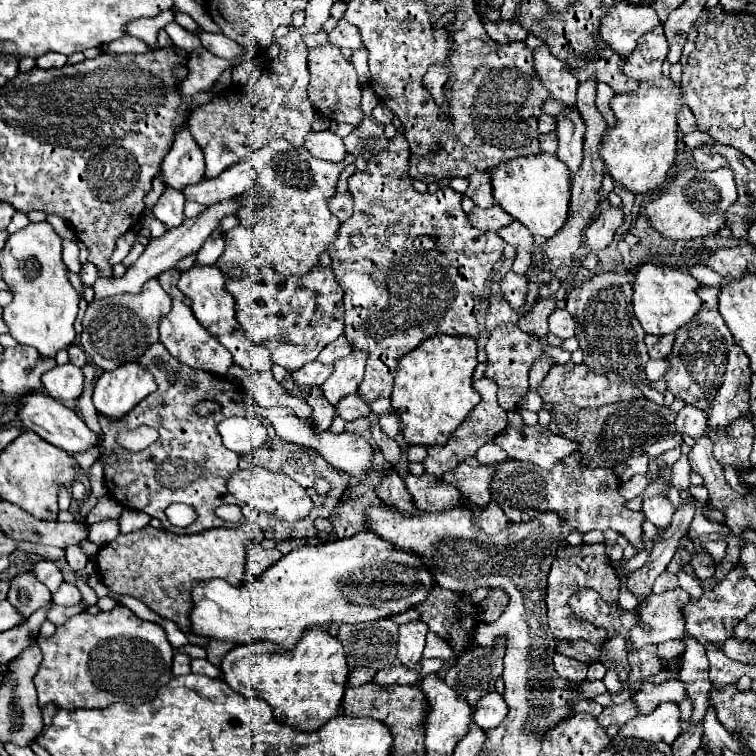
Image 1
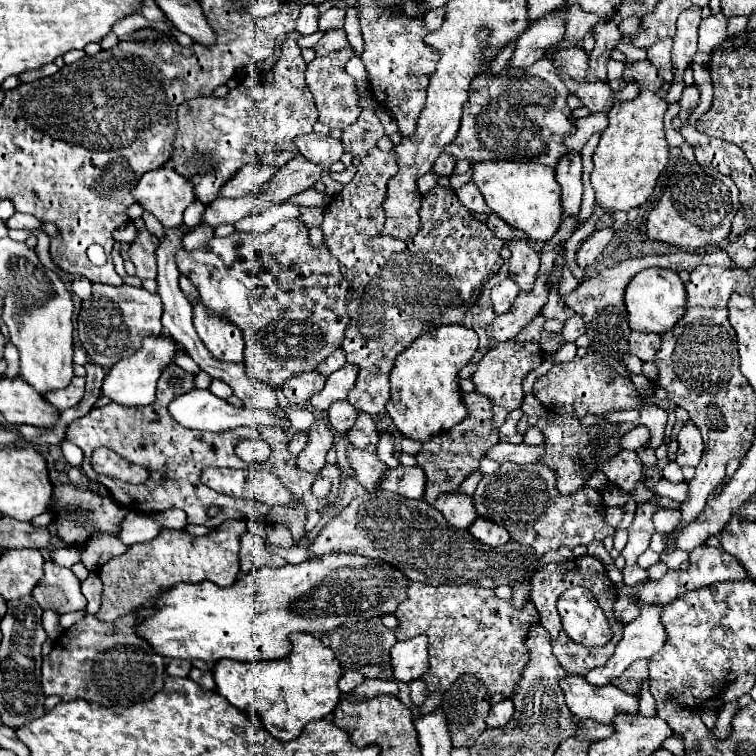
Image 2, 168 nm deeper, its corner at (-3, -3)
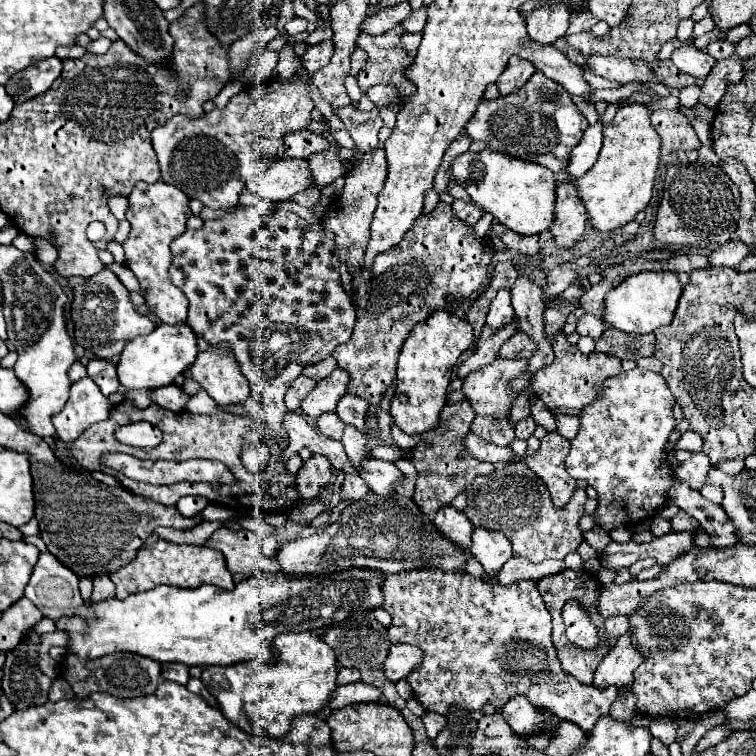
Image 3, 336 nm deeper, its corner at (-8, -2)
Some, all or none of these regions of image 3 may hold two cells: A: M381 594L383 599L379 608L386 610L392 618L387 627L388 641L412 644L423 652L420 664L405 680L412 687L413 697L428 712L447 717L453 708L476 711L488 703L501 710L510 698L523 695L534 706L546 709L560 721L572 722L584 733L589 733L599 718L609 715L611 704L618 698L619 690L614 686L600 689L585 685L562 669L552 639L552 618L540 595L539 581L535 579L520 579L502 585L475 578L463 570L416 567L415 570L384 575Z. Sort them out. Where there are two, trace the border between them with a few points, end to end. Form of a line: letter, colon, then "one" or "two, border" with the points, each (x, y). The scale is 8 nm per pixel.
A: one

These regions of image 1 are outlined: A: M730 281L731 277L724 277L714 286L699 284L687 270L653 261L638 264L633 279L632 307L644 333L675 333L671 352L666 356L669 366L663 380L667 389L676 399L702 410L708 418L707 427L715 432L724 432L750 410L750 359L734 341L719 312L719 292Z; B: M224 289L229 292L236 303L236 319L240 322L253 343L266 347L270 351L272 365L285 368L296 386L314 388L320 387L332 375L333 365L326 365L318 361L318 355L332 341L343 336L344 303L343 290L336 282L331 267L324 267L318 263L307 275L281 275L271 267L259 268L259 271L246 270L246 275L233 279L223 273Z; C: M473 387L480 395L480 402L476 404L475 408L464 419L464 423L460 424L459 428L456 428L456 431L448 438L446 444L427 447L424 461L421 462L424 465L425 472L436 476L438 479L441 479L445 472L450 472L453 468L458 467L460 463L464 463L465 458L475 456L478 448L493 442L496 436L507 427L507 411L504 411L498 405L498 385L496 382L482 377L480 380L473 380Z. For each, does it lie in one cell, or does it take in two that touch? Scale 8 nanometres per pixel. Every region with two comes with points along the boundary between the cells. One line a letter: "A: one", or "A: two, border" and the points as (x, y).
A: two, border (698, 283), (695, 290), (701, 305), (694, 317), (674, 332)
B: two, border (317, 359), (305, 363), (289, 373)
C: one

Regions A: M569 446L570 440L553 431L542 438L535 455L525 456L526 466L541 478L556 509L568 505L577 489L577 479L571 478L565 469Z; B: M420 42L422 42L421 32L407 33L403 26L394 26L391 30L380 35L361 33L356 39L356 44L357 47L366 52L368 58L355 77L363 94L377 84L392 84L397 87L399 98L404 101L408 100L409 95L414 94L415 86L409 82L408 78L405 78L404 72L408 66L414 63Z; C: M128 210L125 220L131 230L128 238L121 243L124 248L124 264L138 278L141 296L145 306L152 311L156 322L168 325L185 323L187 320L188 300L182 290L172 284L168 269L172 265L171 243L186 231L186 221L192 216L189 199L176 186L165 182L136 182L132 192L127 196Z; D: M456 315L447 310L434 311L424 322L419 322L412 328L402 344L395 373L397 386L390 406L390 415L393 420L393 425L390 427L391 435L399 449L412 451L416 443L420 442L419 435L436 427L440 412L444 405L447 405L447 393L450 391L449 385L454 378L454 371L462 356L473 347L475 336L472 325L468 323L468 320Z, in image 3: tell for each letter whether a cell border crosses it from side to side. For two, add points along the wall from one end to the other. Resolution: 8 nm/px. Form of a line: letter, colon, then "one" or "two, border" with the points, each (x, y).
A: one
B: two, border (405, 32), (399, 40), (402, 48), (413, 57)
C: one
D: two, border (393, 425), (397, 425), (406, 433), (418, 435)

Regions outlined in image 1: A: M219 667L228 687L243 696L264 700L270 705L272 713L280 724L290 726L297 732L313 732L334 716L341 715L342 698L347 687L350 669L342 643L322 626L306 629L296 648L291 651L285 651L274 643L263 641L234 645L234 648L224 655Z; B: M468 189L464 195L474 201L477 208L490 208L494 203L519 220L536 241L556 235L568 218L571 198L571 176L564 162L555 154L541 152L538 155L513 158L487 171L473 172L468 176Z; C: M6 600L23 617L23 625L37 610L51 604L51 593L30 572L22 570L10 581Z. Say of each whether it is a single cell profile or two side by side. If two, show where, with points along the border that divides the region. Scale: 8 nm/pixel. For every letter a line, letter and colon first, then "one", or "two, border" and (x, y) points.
A: one
B: two, border (487, 170), (491, 186), (494, 202)
C: one

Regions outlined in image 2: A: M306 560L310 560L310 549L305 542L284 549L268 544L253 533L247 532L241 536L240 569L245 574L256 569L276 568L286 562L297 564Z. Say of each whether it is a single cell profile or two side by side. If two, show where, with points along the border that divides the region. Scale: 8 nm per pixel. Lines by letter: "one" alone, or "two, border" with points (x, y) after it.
A: two, border (267, 543), (266, 547), (269, 550), (280, 555), (286, 561)

